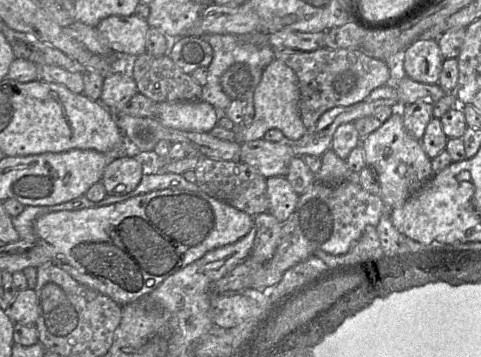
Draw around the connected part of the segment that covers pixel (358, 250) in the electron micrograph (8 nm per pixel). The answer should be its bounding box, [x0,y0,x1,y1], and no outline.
[314,226,384,266]

